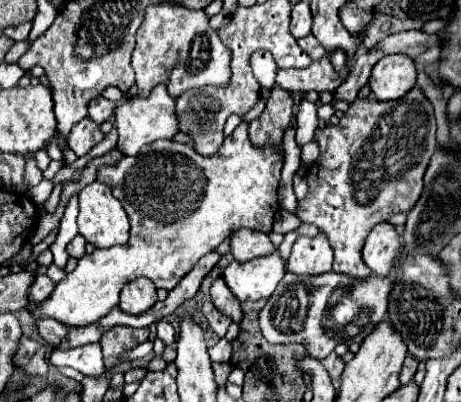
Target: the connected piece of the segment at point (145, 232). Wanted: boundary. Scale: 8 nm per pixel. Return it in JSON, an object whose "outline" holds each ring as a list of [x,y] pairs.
{"outline":[[[239,124],[235,132],[225,138],[219,154],[213,156],[203,156],[179,142],[157,140],[155,144],[143,146],[137,156],[125,156],[117,164],[101,166],[97,170],[97,180],[107,184],[113,196],[121,200],[131,222],[131,238],[127,244],[105,248],[105,256],[101,256],[101,250],[85,254],[77,262],[77,268],[55,286],[55,292],[39,304],[39,308],[33,312],[33,318],[55,318],[67,326],[91,324],[103,318],[109,310],[113,310],[119,304],[119,292],[127,282],[145,276],[157,288],[173,290],[179,284],[179,280],[191,272],[191,268],[197,264],[201,256],[213,252],[235,230],[251,228],[269,232],[275,216],[275,206],[279,210],[279,200],[275,204],[275,190],[279,186],[281,166],[283,164],[279,152],[275,154],[273,148],[257,150],[251,146],[247,124]]]}

